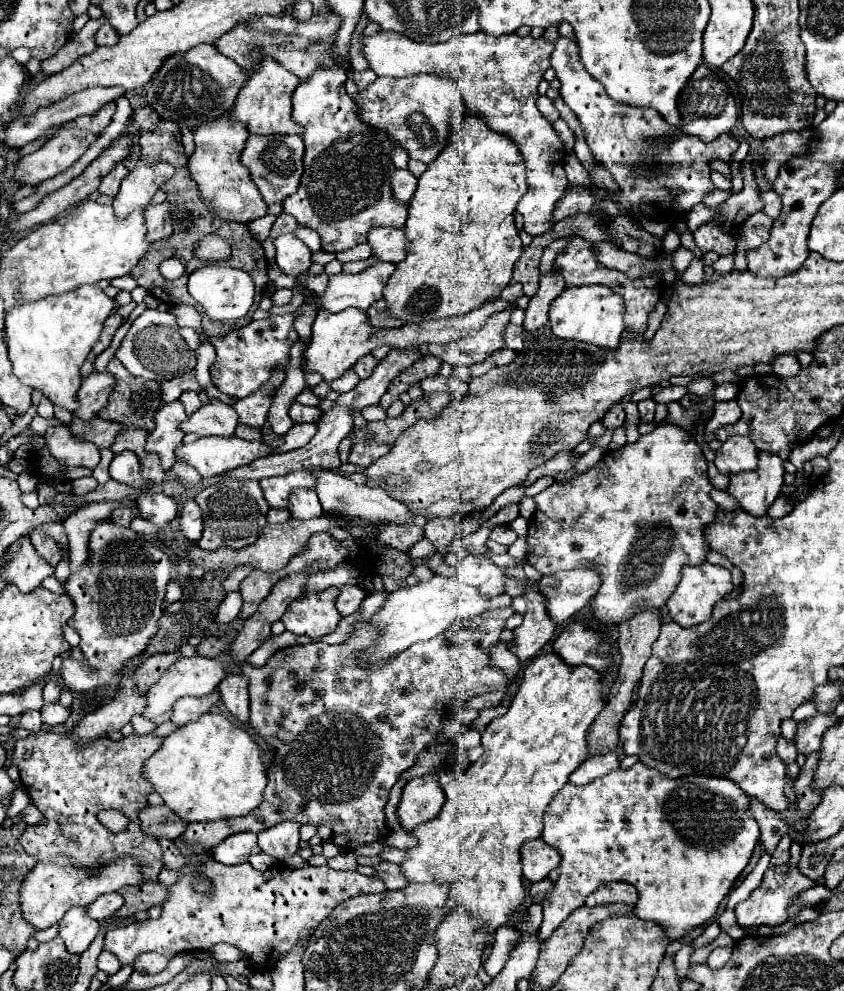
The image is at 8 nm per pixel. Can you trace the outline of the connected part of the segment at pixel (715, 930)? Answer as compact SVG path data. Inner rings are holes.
M714 922L714 924L706 926L706 928L704 928L704 932L702 932L702 934L696 938L694 948L698 948L698 946L704 946L704 944L712 942L712 940L714 940L718 934L720 934L720 924L718 924L718 922Z

